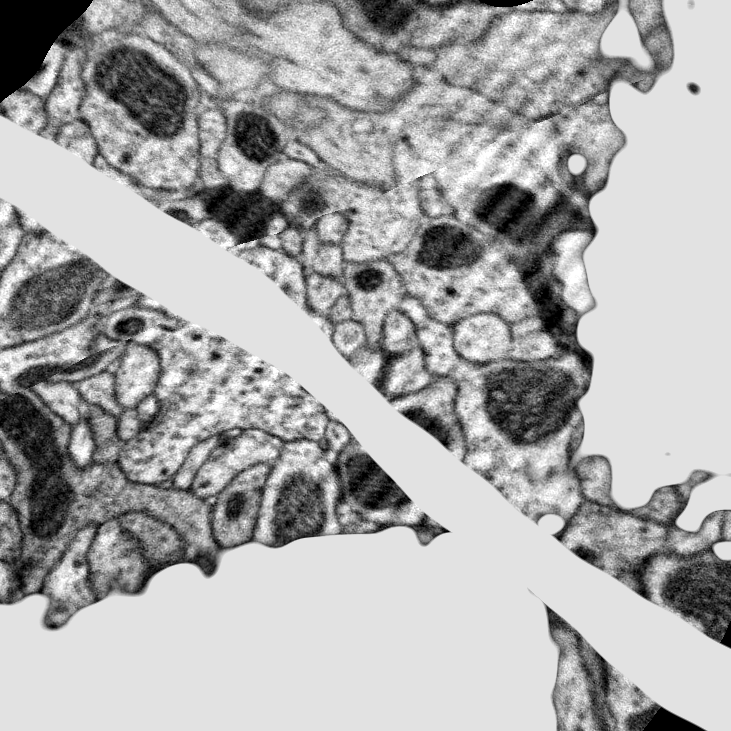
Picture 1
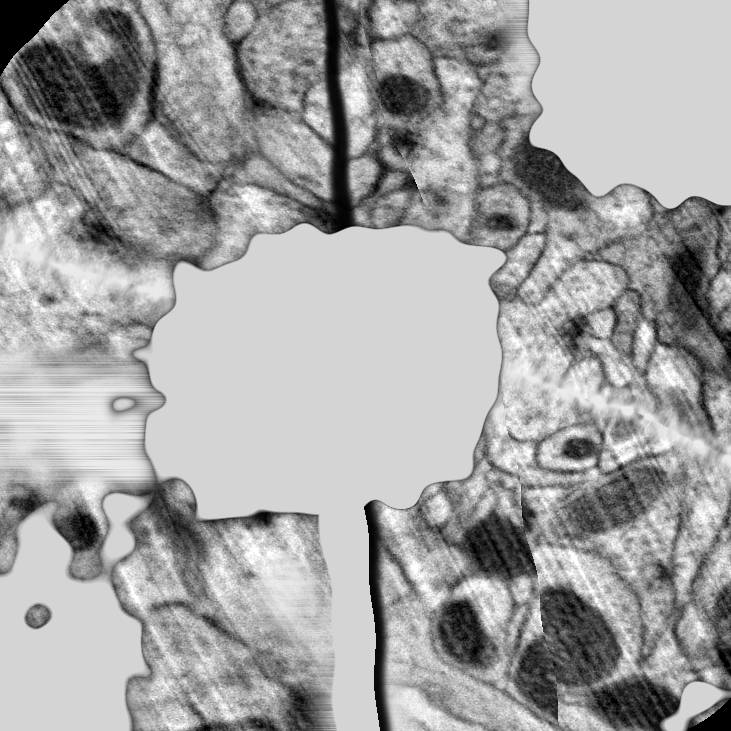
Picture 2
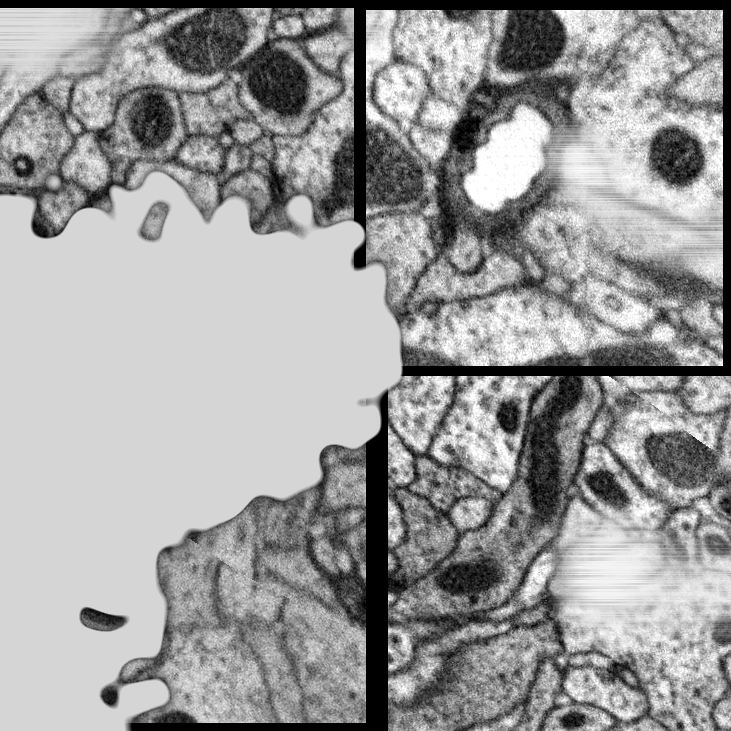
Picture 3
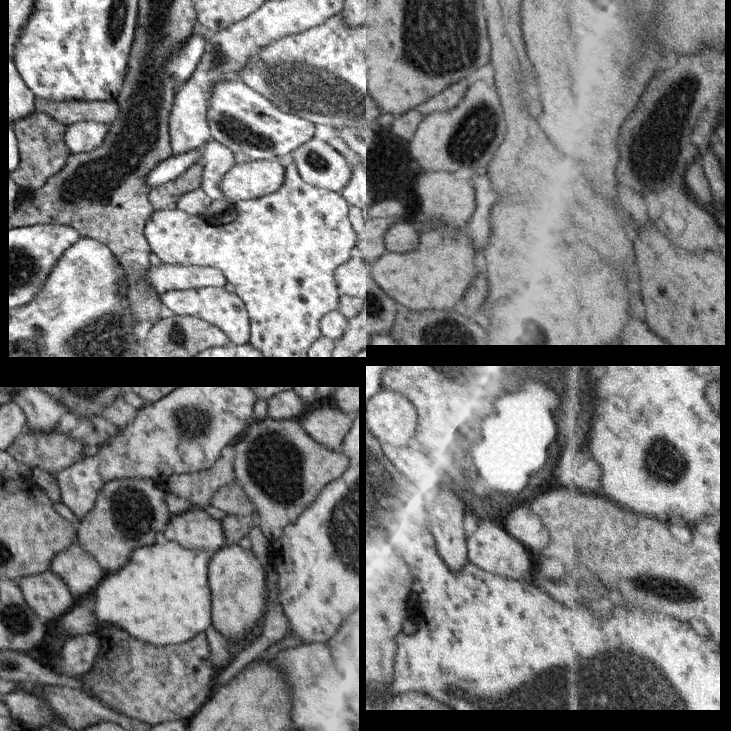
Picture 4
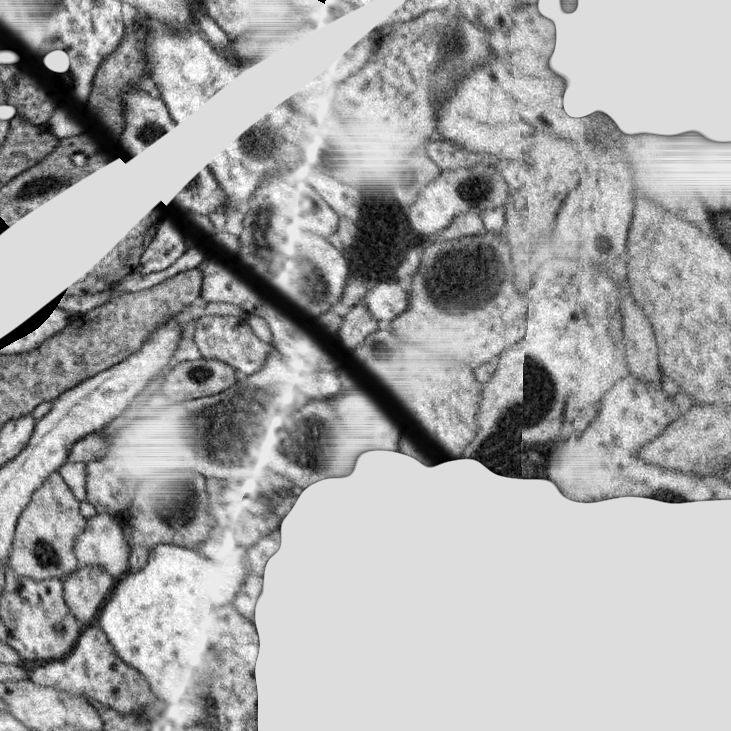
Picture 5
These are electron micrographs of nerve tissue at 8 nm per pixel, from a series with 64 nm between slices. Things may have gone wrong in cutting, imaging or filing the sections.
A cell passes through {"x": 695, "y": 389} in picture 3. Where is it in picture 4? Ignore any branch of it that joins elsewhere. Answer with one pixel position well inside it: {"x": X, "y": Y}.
{"x": 365, "y": 0}

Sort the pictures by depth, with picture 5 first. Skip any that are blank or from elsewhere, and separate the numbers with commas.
5, 3, 1, 4, 2

